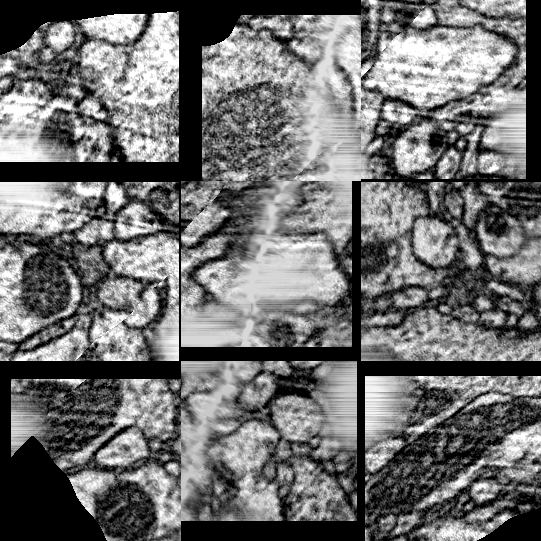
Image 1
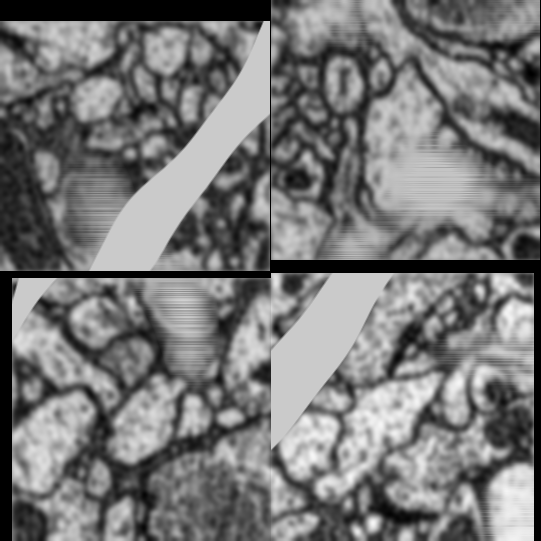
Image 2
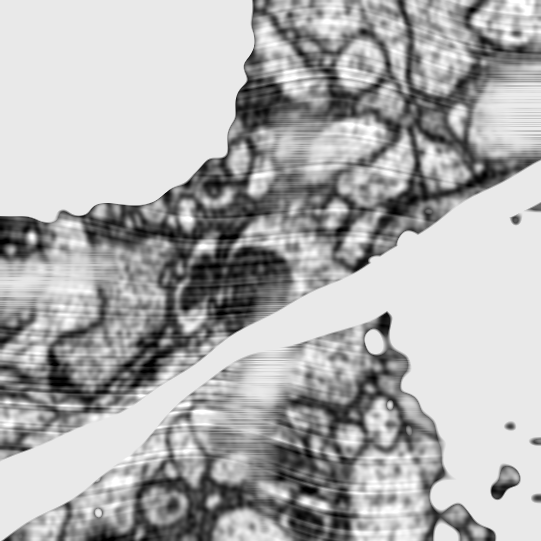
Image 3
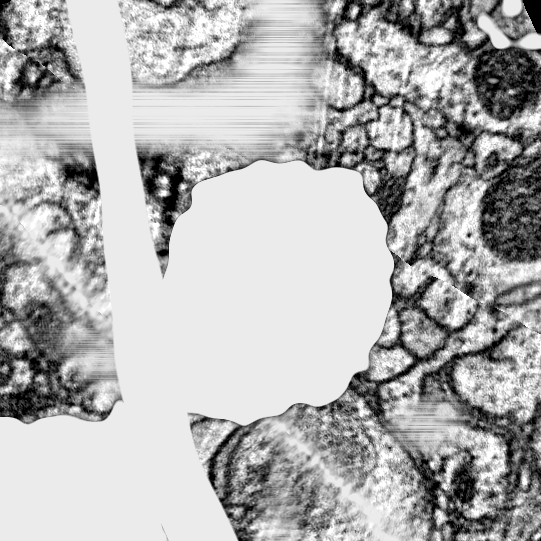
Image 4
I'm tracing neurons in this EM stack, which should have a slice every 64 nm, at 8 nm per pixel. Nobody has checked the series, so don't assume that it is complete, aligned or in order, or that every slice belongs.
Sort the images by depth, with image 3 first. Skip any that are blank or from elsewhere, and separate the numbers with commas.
3, 4, 2, 1

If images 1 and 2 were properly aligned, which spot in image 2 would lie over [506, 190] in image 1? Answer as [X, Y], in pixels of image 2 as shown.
[519, 417]

